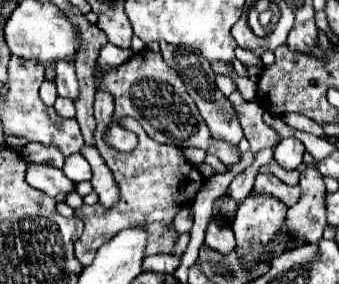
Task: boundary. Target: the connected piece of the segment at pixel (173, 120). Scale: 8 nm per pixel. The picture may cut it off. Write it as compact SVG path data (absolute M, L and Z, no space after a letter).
M143 50L133 58L129 58L125 64L105 70L101 82L95 88L109 92L113 96L115 122L119 122L121 116L133 116L149 134L149 138L157 140L159 144L173 144L181 148L187 146L203 148L207 154L217 156L225 166L233 166L241 158L241 152L237 148L227 148L227 144L221 144L211 138L207 126L203 124L203 118L197 116L197 106L185 92L183 82L179 80L173 68L163 64L159 52Z

